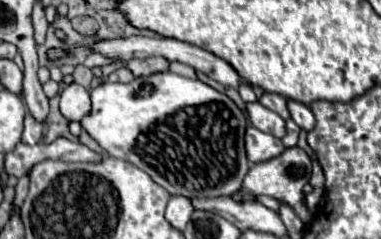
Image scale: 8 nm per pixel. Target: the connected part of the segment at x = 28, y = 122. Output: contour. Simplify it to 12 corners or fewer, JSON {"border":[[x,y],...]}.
{"border":[[26,114],[22,142],[38,144],[44,126]]}

